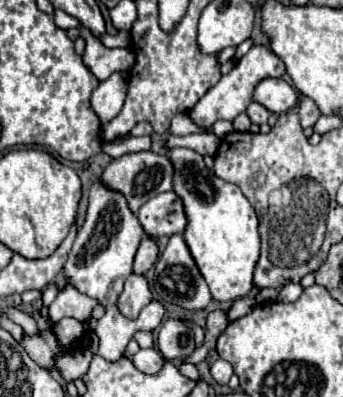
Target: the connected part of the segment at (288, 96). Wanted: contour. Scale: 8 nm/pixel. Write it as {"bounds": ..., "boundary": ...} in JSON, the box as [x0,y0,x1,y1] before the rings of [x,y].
{"bounds":[253,78,297,114],"boundary":[[[265,78],[255,86],[253,100],[273,114],[283,114],[297,104],[297,92],[283,78]]]}

